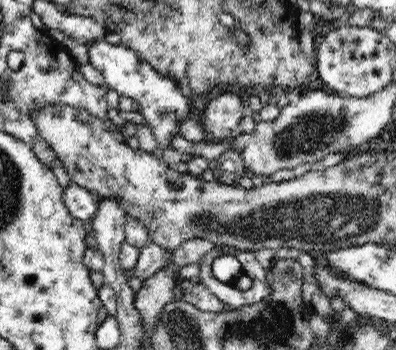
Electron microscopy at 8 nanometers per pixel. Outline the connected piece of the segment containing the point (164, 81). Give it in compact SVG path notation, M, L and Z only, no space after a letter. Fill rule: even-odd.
M98 38L98 40L94 40L94 42L90 42L90 44L86 45L88 46L88 62L92 63L94 67L100 70L100 73L102 73L104 77L106 88L115 90L121 96L129 96L136 102L138 112L146 118L150 130L153 132L154 136L156 136L158 146L160 146L160 148L172 148L172 138L180 134L178 122L184 122L188 116L192 116L192 100L190 100L186 94L182 94L178 82L174 81L172 75L154 69L154 66L150 65L150 62L142 60L140 55L131 48L113 45L106 42L105 38Z

